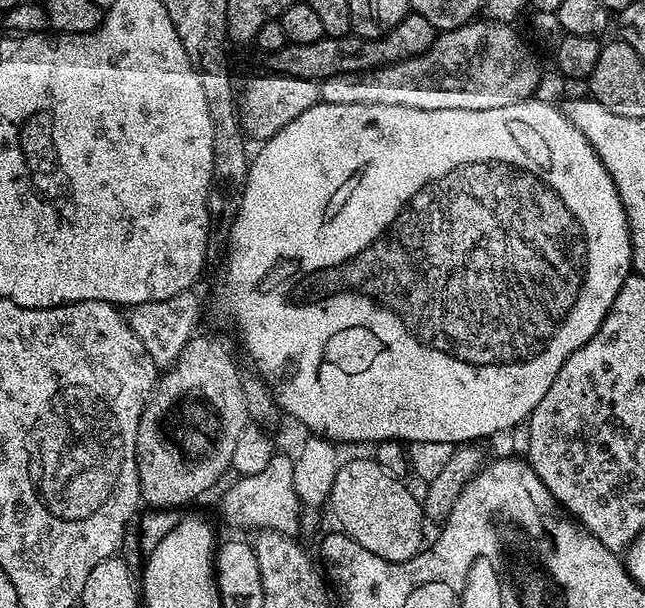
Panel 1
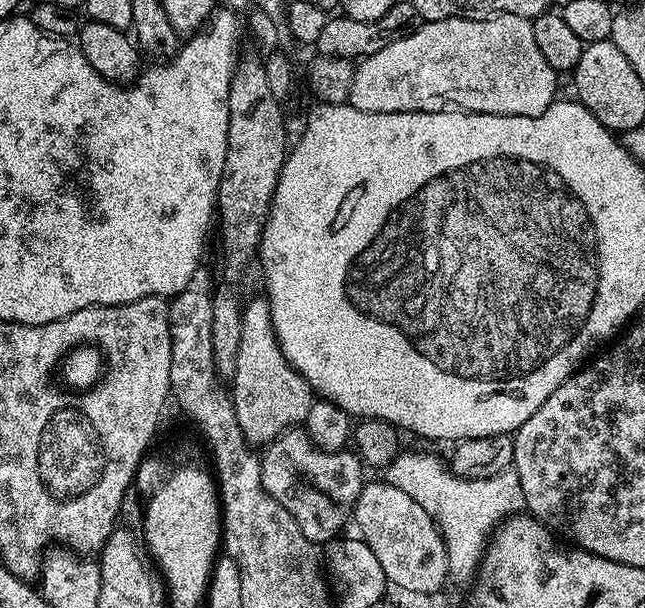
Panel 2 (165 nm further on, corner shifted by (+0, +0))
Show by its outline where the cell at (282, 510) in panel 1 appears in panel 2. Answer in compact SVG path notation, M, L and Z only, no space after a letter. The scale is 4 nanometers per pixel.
M300 426L288 429L263 449L260 469L262 470L262 486L266 494L270 494L270 498L274 498L278 506L286 506L286 510L290 510L290 514L298 522L298 530L302 530L302 534L306 534L308 541L317 546L323 546L343 533L340 531L343 530L347 520L349 523L353 519L358 494L364 489L366 483L365 465L355 451L327 452L320 449Z

